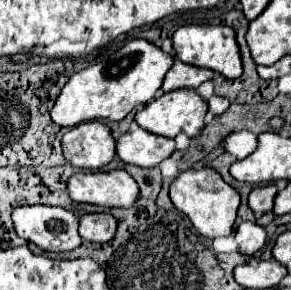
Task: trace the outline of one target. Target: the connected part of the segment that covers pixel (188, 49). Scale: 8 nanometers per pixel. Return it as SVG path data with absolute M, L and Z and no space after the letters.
M184 25L172 35L172 47L174 47L174 55L188 65L212 69L228 79L238 79L242 75L242 59L240 59L236 35L226 25Z

